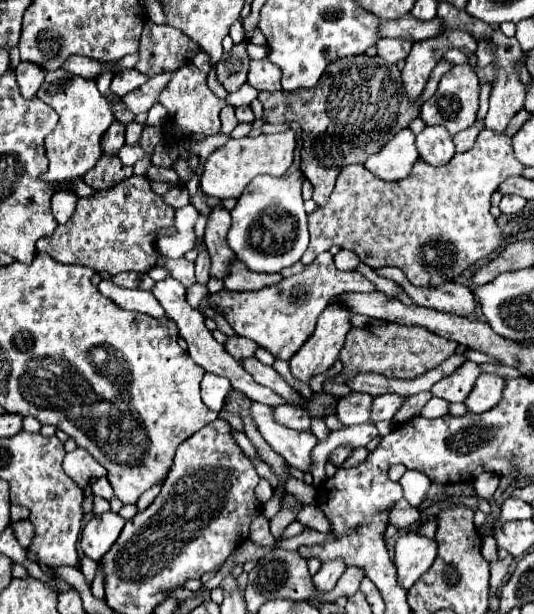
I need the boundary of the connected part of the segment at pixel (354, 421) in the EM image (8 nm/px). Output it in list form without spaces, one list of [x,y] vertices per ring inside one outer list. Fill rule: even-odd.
[[[354,391],[348,397],[340,397],[338,405],[336,405],[336,417],[340,419],[340,423],[344,425],[358,425],[358,423],[366,423],[368,421],[368,413],[370,413],[370,401],[374,397],[370,397],[368,393],[358,393]]]

